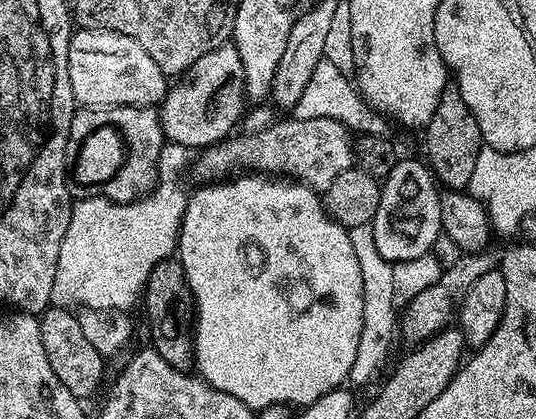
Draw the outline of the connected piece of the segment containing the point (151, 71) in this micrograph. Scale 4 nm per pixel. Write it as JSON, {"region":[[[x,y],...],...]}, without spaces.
{"region":[[[75,29],[70,35],[70,47],[68,48],[68,80],[72,84],[72,96],[75,103],[82,108],[109,108],[112,106],[144,106],[154,108],[161,103],[168,89],[167,71],[162,70],[132,40],[132,36],[124,36],[120,32],[108,32],[107,30],[83,30]]]}

